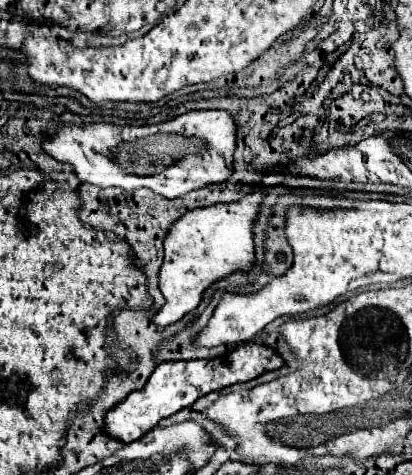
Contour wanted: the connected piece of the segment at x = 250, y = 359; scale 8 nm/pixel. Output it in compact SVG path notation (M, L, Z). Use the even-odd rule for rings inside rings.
M242 343L242 345L238 345L238 349L230 351L228 355L218 357L218 359L210 359L210 361L200 359L200 361L160 363L142 389L132 391L126 399L116 403L104 415L102 429L108 437L112 437L116 441L132 443L134 439L140 439L144 433L148 433L152 427L156 427L160 419L170 417L170 415L178 413L180 409L196 403L196 399L200 399L202 395L206 395L210 391L220 391L220 389L234 385L234 383L256 379L264 371L272 371L282 365L284 365L284 361L278 357L278 353L274 349L262 347L256 343Z

